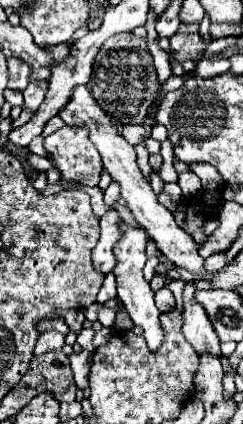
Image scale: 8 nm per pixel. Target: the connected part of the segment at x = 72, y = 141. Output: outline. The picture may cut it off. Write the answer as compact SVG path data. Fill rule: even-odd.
M61 127L45 137L45 149L51 153L55 167L61 171L63 181L79 181L97 187L101 175L101 157L89 141L87 127Z

